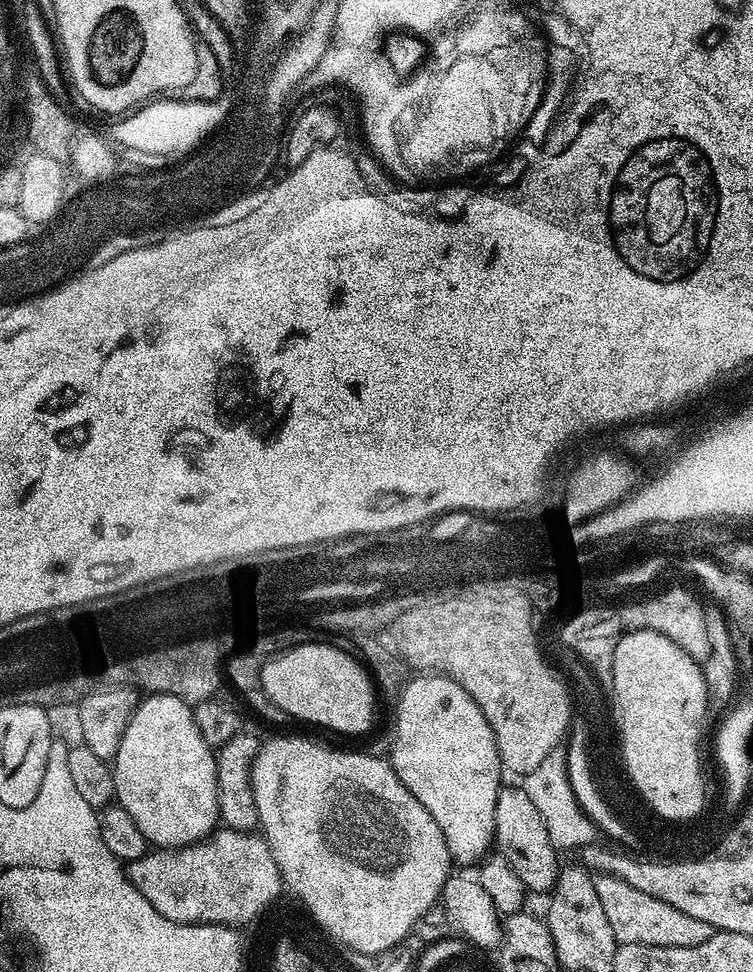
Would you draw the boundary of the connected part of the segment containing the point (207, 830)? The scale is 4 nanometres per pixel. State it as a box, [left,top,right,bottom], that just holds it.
[111,696,220,849]

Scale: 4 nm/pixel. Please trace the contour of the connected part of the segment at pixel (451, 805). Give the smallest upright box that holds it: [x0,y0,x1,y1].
[392,674,502,865]

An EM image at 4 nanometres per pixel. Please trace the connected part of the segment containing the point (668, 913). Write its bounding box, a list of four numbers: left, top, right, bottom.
[595,876,714,946]

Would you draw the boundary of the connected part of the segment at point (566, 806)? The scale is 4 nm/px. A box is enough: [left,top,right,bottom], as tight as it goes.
[520,748,598,852]

